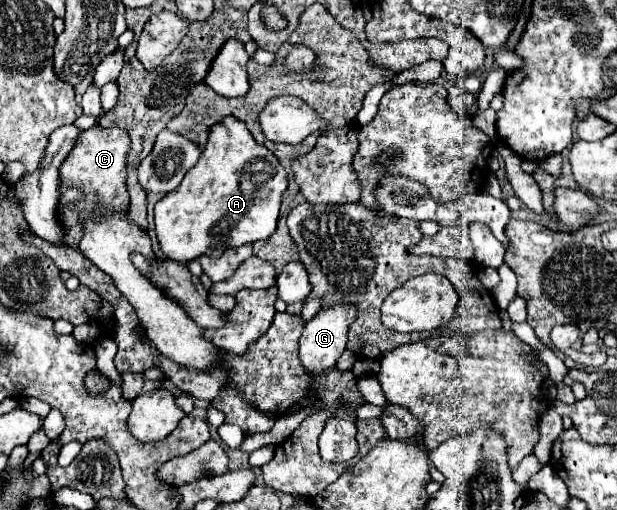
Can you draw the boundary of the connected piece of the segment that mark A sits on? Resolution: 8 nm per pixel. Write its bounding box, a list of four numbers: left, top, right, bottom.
[154,119,288,263]

